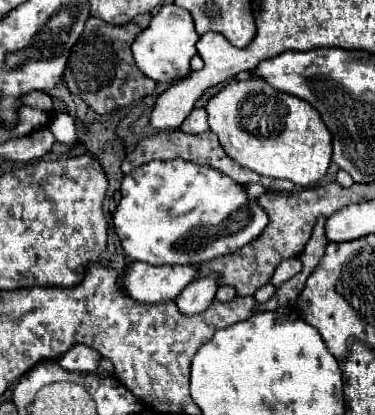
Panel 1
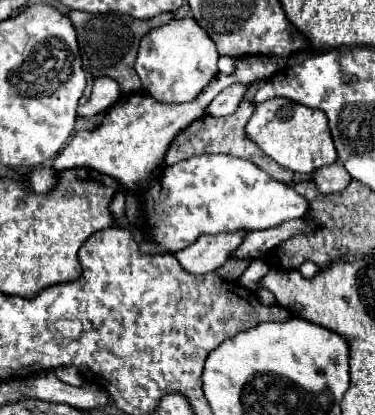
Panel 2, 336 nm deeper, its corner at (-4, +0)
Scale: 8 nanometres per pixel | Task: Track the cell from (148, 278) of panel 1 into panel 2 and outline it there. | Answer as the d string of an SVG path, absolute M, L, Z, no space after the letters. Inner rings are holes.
M222 232L218 236L200 236L188 248L176 252L178 262L190 274L206 274L220 268L246 238L242 232Z

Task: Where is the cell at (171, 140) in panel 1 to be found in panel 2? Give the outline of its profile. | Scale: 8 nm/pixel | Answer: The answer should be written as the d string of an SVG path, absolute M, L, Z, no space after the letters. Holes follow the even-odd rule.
M244 100L240 104L240 108L232 114L232 116L220 116L220 118L214 118L214 116L204 116L200 120L196 120L192 126L188 126L170 146L168 154L166 154L166 164L172 166L180 160L188 160L190 156L200 156L200 154L234 154L238 158L246 158L250 162L254 162L258 168L262 168L264 172L268 172L270 176L274 176L278 182L284 182L284 184L290 184L292 182L292 170L288 168L282 168L280 164L276 164L272 158L268 158L246 134L246 124L250 120L254 112L254 104Z

